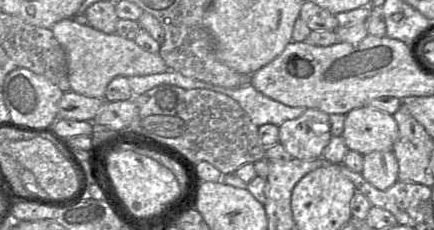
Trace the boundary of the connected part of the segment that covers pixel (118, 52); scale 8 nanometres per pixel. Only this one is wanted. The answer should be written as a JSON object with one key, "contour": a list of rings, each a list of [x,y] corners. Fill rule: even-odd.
{"contour":[[[72,18],[58,21],[51,31],[66,54],[70,90],[86,97],[104,98],[107,85],[116,76],[152,75],[169,70],[159,53],[147,52],[134,40],[80,25]]]}

